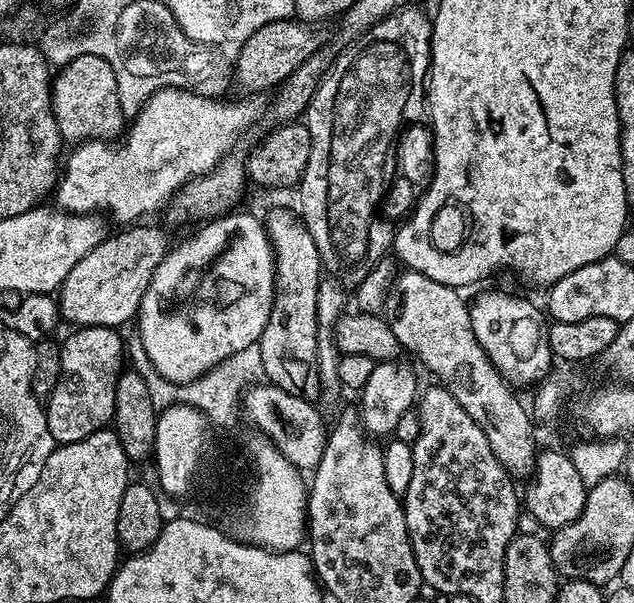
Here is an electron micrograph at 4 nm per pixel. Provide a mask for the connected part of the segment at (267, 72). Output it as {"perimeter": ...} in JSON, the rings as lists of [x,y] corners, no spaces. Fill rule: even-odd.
{"perimeter":[[[294,18],[276,20],[272,24],[264,24],[264,28],[256,28],[252,36],[240,50],[240,56],[236,60],[232,71],[232,78],[235,83],[243,86],[246,92],[262,92],[258,90],[268,90],[281,87],[287,78],[291,78],[313,54],[319,53],[323,49],[322,34],[317,25],[312,22],[303,22]]]}

